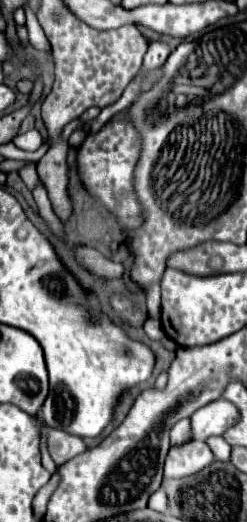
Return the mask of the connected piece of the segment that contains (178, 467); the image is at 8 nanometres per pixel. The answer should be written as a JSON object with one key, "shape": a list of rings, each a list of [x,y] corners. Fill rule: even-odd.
{"shape":[[[186,442],[182,446],[172,446],[166,456],[164,476],[166,478],[186,478],[198,474],[214,462],[212,450],[206,442]]]}

